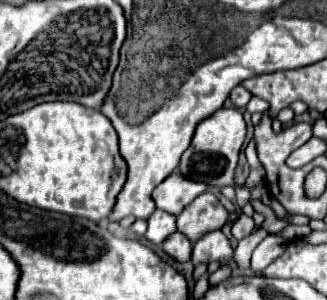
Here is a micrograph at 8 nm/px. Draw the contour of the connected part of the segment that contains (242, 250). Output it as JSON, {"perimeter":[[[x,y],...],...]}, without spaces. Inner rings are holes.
{"perimeter":[[[258,227],[254,233],[250,233],[248,237],[244,237],[242,241],[238,241],[236,249],[234,249],[234,259],[236,259],[236,265],[240,269],[246,269],[250,267],[250,257],[252,257],[252,251],[254,247],[268,235],[268,231],[264,227]]]}

